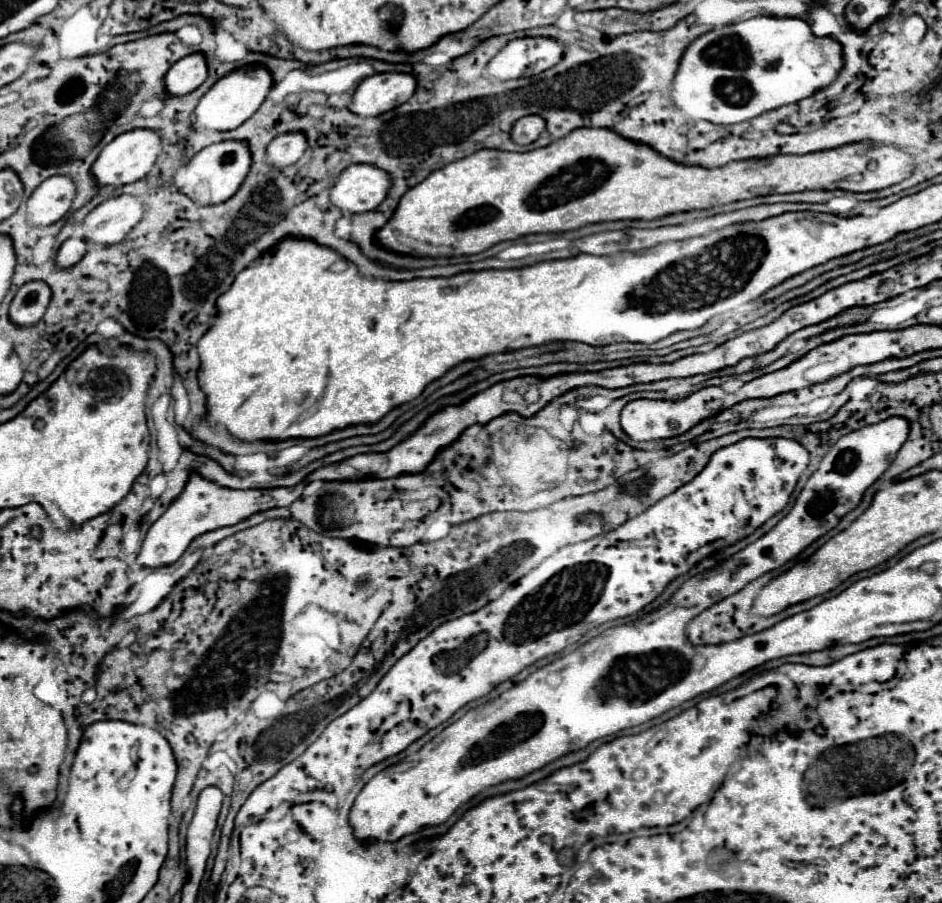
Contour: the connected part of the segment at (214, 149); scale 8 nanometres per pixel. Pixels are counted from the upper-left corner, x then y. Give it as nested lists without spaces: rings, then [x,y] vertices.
[[[222,140],[202,148],[186,166],[184,166],[184,184],[180,192],[192,198],[196,204],[220,204],[226,202],[244,182],[252,162],[252,152],[246,140]]]

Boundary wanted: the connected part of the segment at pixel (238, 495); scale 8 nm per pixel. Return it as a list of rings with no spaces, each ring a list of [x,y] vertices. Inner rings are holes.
[[[192,472],[182,494],[172,500],[172,504],[166,508],[166,512],[156,520],[156,524],[164,524],[164,526],[150,526],[146,540],[142,544],[142,550],[134,562],[134,568],[158,568],[158,566],[166,566],[172,564],[180,558],[180,552],[184,552],[184,548],[200,534],[208,532],[208,530],[216,530],[222,526],[230,526],[236,524],[260,510],[268,510],[274,506],[288,506],[294,500],[298,500],[302,494],[290,492],[288,488],[270,488],[270,490],[234,490],[234,488],[226,488],[218,482],[206,480],[202,478],[198,472]]]

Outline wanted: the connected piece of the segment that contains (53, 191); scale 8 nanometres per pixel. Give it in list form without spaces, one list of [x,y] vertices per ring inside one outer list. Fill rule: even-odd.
[[[58,174],[44,180],[28,198],[28,222],[32,226],[50,226],[60,220],[72,206],[76,182],[70,176]]]

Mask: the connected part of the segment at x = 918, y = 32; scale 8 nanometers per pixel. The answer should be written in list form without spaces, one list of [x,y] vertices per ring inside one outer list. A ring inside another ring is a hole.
[[[910,14],[904,20],[904,28],[902,30],[904,30],[904,38],[908,42],[918,42],[924,36],[924,32],[926,32],[926,24],[924,24],[924,20],[918,14]]]

